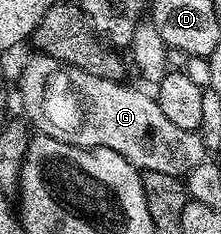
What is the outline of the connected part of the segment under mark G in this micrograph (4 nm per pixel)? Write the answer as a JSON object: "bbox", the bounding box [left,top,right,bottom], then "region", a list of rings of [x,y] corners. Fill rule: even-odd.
{"bbox":[19,52,205,176],"region":[[[35,52],[32,55],[19,74],[19,98],[23,101],[24,112],[33,121],[40,122],[43,125],[40,127],[46,128],[54,137],[88,148],[104,146],[110,150],[116,150],[118,154],[127,154],[132,142],[137,149],[144,150],[144,162],[141,162],[144,171],[156,170],[166,174],[185,176],[194,166],[205,161],[201,134],[173,124],[165,116],[165,112],[161,112],[158,101],[152,95],[150,98],[145,91],[138,90],[135,86],[127,86],[128,84],[114,82],[108,78],[98,78],[85,70],[78,68],[70,70],[64,63],[50,58],[47,54]],[[71,106],[75,106],[75,126],[71,123]]]}

